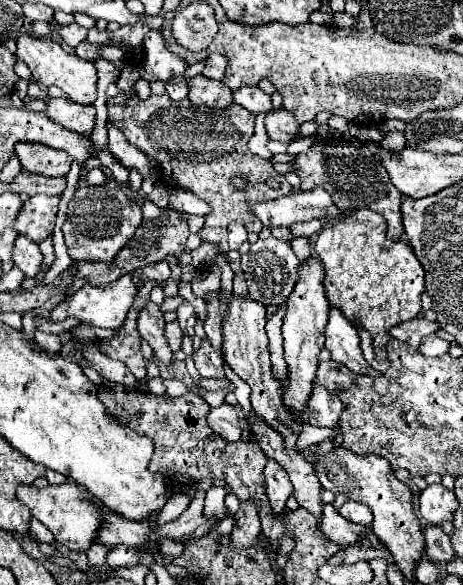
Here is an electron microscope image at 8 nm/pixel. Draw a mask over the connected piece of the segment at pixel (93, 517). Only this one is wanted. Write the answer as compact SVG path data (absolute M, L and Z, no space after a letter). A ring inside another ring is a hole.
M65 482L59 486L47 484L45 488L37 488L35 484L19 484L17 498L23 506L31 510L31 514L43 522L55 536L55 540L71 550L87 550L97 538L97 528L101 526L101 512L89 504L87 494L75 484Z

